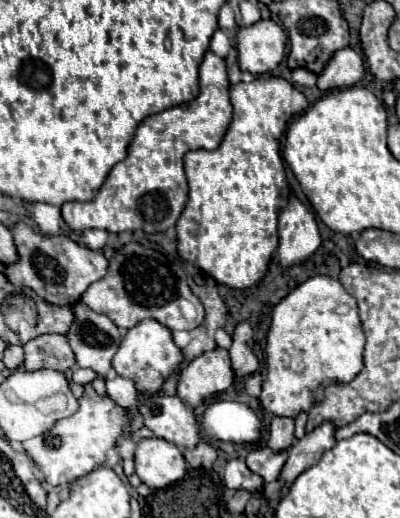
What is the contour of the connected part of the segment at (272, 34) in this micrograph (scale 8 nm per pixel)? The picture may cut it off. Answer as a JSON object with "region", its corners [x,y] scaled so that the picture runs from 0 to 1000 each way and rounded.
{"region":[[[650,37],[635,48],[600,52],[590,68],[595,122],[605,137],[655,145],[695,129],[710,114],[715,64],[680,37]]]}

